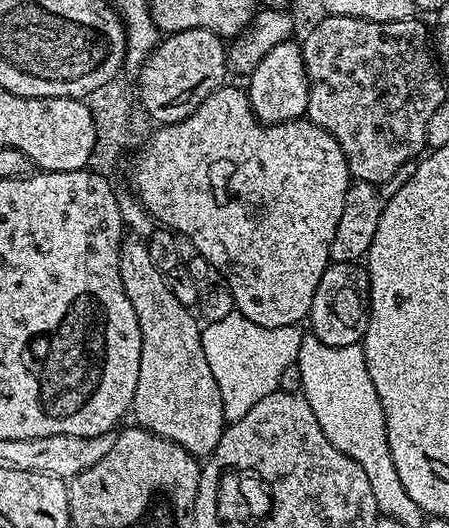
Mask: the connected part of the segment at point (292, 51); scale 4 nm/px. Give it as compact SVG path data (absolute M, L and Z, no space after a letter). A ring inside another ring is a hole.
M289 39L278 43L267 53L266 59L254 67L254 71L247 78L246 92L248 102L254 115L264 125L287 126L288 121L303 118L308 111L310 87L308 86L308 72L304 62L304 50L295 40Z

